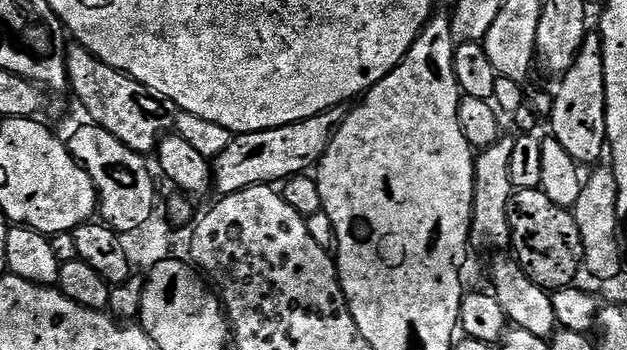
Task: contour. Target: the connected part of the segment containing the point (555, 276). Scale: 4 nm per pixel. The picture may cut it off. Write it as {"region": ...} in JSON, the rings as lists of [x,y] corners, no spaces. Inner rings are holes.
{"region":[[[522,188],[512,193],[512,207],[508,210],[512,227],[511,251],[522,270],[545,290],[567,288],[582,272],[584,251],[575,215],[567,208],[560,208],[539,188]]]}

